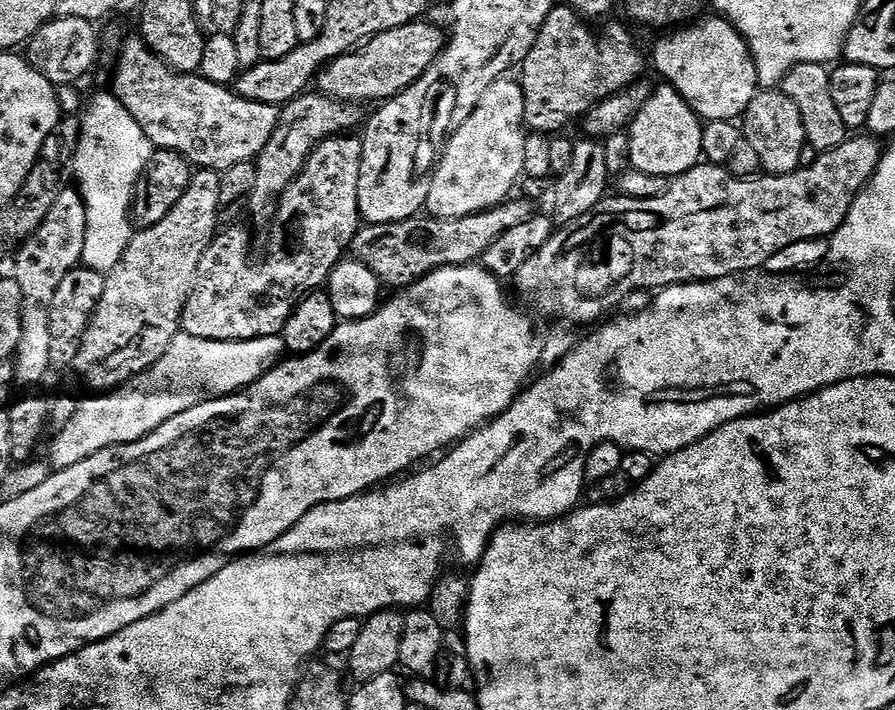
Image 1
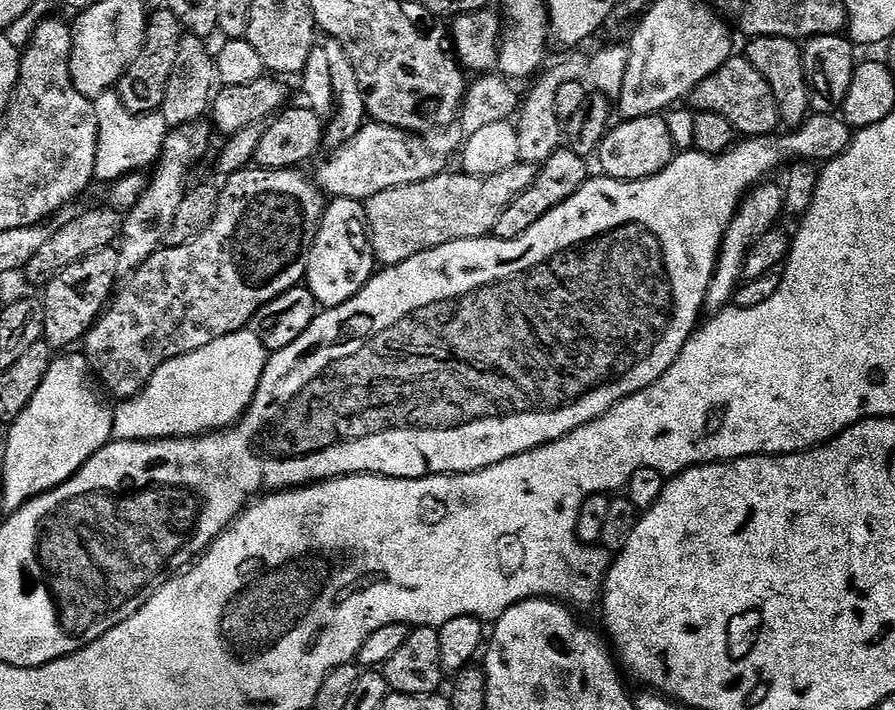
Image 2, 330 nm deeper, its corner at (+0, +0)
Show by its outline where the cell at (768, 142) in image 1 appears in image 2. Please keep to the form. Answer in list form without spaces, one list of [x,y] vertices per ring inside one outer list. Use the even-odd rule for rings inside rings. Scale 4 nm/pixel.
[[[764,182],[757,185],[741,200],[730,226],[724,232],[723,242],[720,244],[720,255],[716,258],[716,272],[712,275],[712,281],[704,299],[704,308],[709,313],[715,314],[721,308],[729,307],[733,303],[736,289],[742,283],[748,251],[777,225],[775,223],[779,216],[783,215],[783,189],[777,183],[776,185],[772,183]]]

